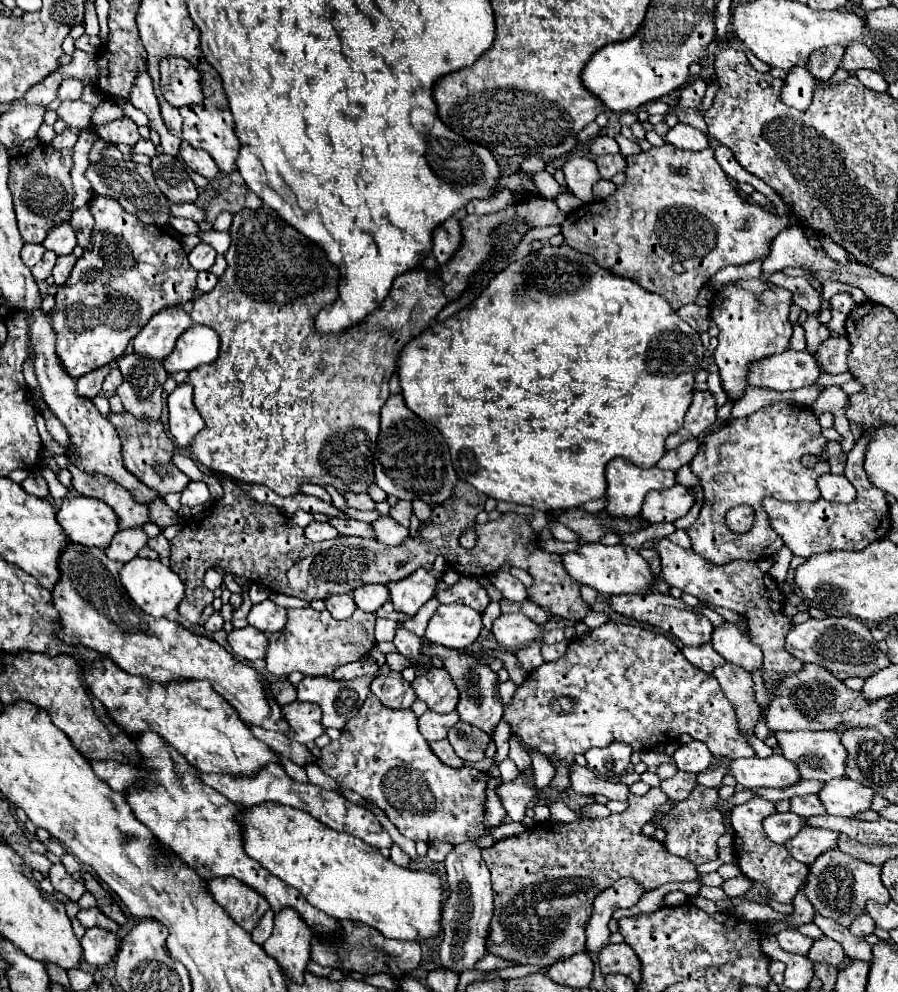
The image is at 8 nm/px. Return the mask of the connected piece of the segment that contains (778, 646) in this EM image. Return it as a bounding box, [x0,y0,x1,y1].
[654,538,804,694]

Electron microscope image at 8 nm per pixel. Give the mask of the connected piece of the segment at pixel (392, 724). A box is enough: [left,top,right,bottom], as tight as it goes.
[318,696,488,844]

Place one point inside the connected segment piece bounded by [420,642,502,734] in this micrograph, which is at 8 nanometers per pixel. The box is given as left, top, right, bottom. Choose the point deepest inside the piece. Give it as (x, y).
(480, 705)

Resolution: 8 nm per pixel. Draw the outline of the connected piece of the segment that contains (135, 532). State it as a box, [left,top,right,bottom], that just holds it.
[104,528,148,562]

